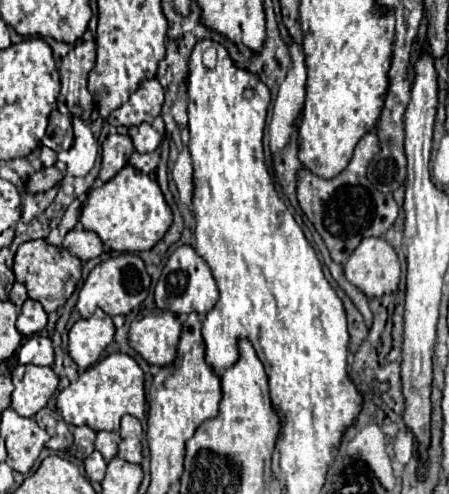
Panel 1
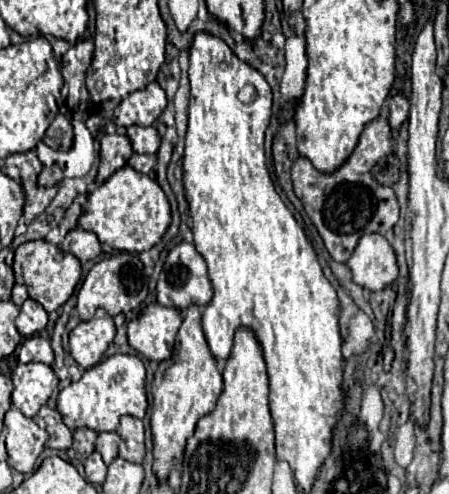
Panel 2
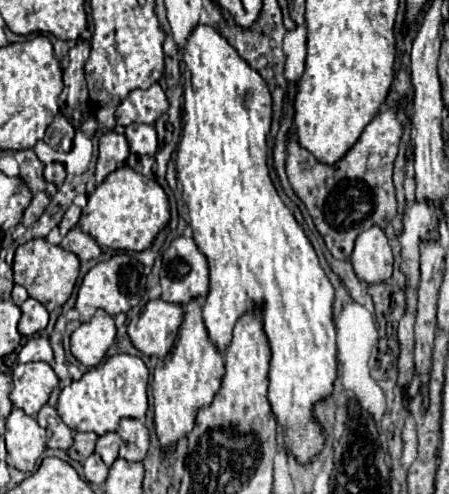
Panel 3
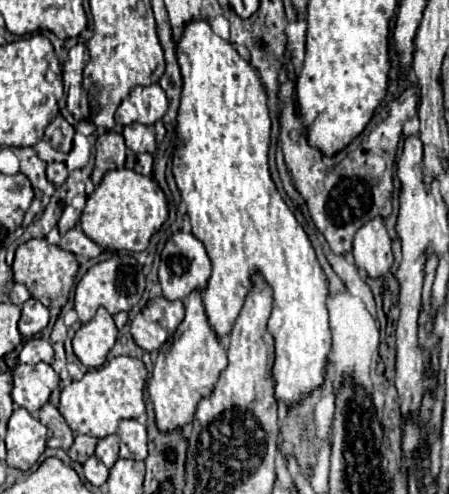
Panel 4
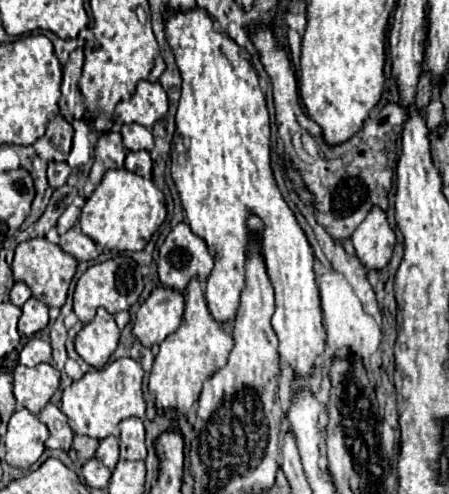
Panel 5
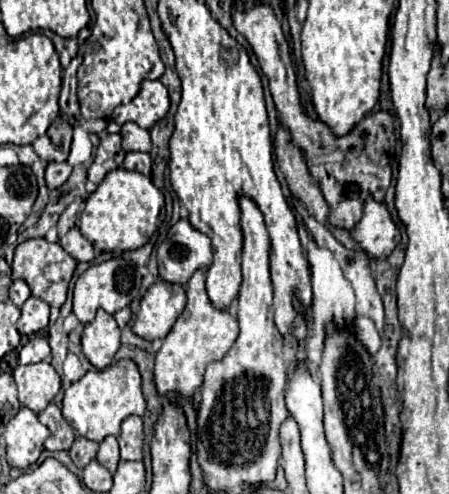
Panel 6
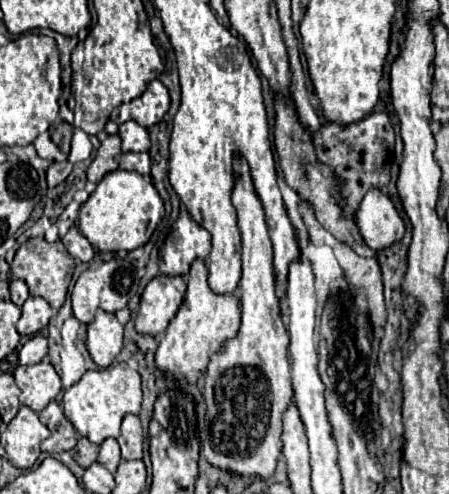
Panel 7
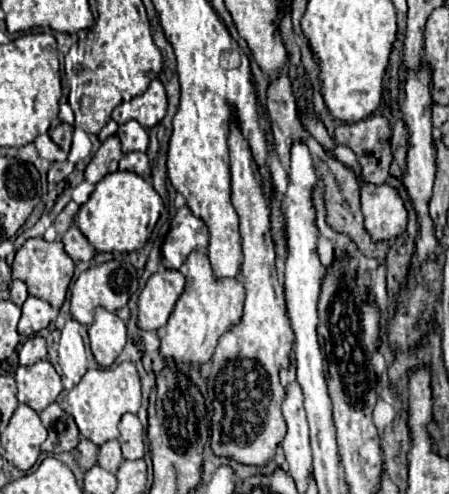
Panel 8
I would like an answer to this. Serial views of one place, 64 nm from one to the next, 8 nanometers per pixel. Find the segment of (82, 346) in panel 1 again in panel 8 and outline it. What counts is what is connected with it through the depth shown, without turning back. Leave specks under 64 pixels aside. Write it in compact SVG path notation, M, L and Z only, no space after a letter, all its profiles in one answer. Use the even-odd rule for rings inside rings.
M96 308L96 320L88 334L92 354L100 366L110 366L126 344L126 324L104 308Z

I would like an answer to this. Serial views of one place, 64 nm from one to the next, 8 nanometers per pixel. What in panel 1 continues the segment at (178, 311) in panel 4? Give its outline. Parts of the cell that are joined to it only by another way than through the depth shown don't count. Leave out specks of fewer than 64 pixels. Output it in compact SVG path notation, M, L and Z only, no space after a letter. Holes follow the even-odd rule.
M156 310L130 324L130 346L150 366L170 366L176 360L182 324L172 312Z

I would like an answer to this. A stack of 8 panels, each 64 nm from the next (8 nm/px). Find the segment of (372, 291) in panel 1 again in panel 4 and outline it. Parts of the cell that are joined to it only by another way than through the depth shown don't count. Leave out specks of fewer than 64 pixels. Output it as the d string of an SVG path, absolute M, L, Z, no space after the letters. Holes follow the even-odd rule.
M370 220L354 236L354 264L366 272L368 278L380 278L392 268L390 236L384 228L384 220Z

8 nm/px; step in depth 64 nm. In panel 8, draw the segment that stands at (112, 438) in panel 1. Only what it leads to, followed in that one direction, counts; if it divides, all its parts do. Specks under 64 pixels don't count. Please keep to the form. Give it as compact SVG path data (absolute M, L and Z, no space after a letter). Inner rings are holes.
M108 440L100 446L100 454L98 454L98 464L102 468L106 468L108 472L116 474L118 466L122 462L122 452L120 452L120 444L118 440Z

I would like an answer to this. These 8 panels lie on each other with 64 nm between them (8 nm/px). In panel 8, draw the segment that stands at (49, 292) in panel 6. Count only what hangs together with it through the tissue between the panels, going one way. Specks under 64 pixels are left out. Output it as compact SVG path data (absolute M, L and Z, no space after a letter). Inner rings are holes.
M30 238L18 248L16 258L12 262L12 278L26 282L30 296L46 300L56 310L66 300L66 292L68 292L68 284L72 280L72 274L74 274L74 262L66 254L64 244L60 240L46 242L44 238Z

